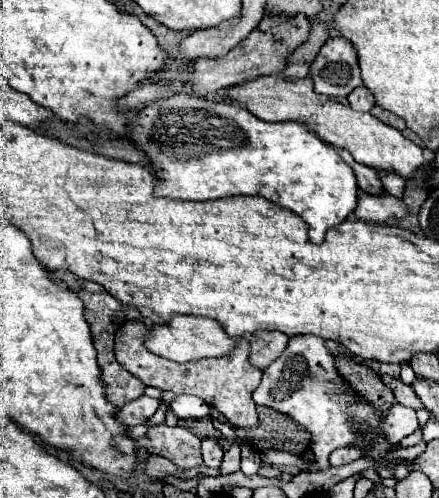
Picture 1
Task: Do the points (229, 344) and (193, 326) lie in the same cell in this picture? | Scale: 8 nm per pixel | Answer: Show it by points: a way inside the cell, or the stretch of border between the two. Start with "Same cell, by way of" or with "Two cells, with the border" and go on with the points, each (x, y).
Same cell, by way of (210, 336)

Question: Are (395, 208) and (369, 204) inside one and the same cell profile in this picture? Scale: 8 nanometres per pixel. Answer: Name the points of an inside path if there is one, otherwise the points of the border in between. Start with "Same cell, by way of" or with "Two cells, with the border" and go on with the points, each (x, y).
Same cell, by way of (387, 208)

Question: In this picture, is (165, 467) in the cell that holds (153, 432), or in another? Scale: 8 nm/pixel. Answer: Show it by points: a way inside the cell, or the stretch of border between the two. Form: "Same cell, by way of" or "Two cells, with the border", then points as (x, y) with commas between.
Two cells, with the border (151, 454), (170, 459), (172, 463), (175, 463), (182, 469), (199, 470), (199, 474)

